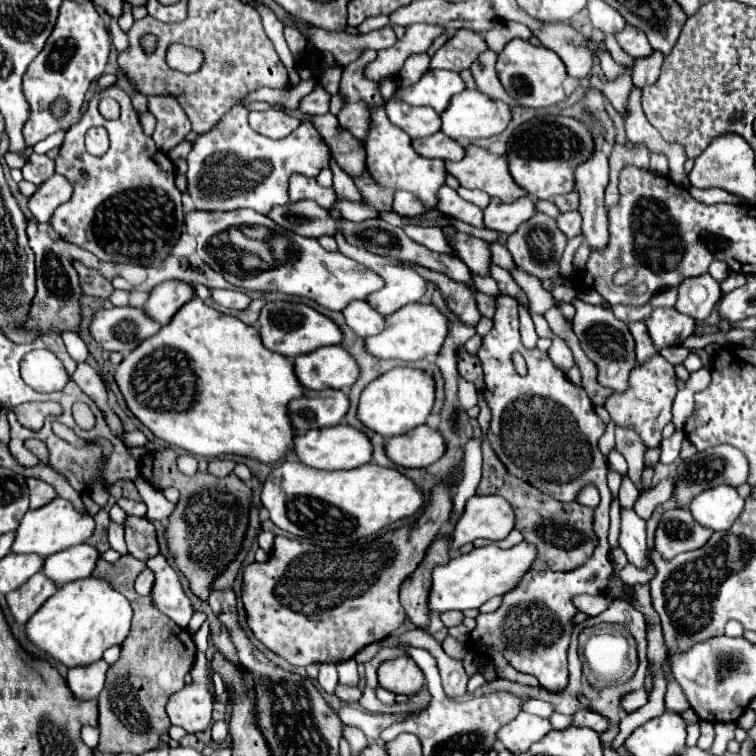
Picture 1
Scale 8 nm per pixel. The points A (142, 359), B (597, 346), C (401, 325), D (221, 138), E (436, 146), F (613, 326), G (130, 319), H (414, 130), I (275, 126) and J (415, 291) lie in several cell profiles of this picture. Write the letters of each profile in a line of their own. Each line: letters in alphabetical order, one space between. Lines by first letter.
A
B F
C
D
E
G
H
I
J

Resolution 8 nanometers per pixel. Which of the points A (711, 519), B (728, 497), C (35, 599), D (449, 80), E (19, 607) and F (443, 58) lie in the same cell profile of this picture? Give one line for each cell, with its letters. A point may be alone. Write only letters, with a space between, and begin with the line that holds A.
A B
C E
D
F

